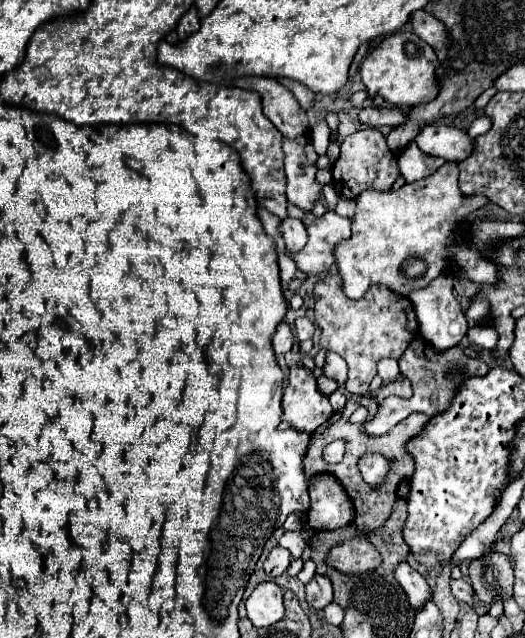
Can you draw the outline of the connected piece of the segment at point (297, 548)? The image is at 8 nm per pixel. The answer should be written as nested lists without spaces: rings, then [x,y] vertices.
[[[288,531],[279,540],[279,545],[288,549],[293,559],[300,558],[307,542],[301,536],[300,531]]]

